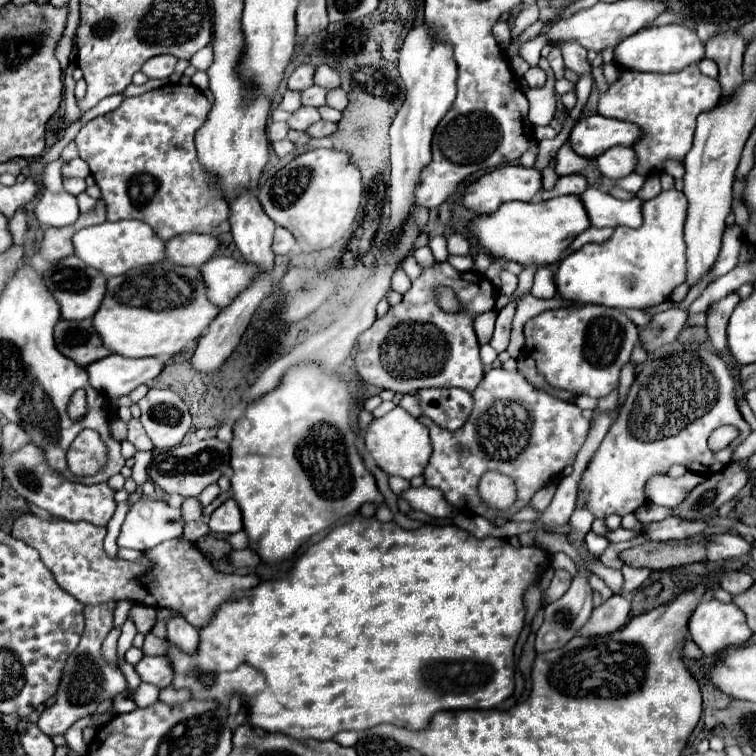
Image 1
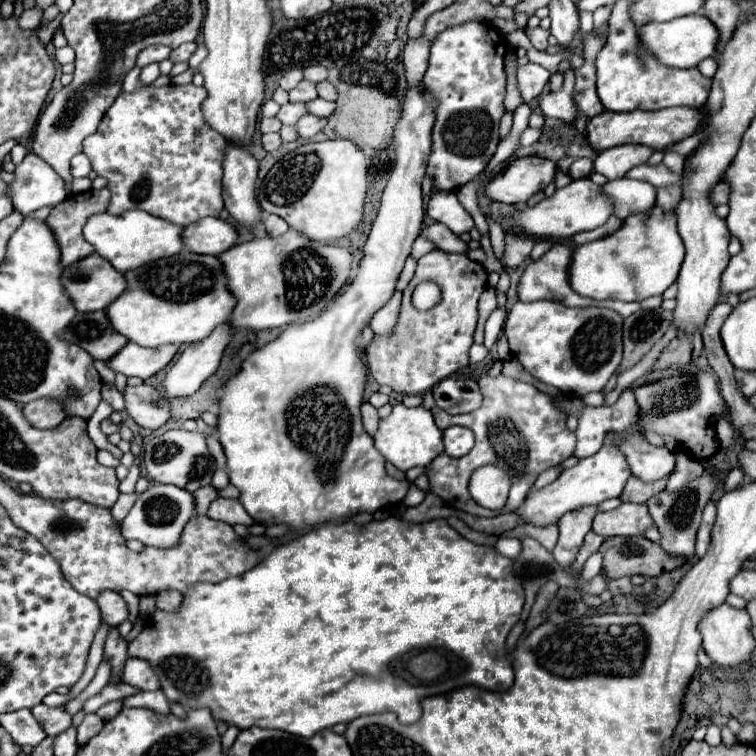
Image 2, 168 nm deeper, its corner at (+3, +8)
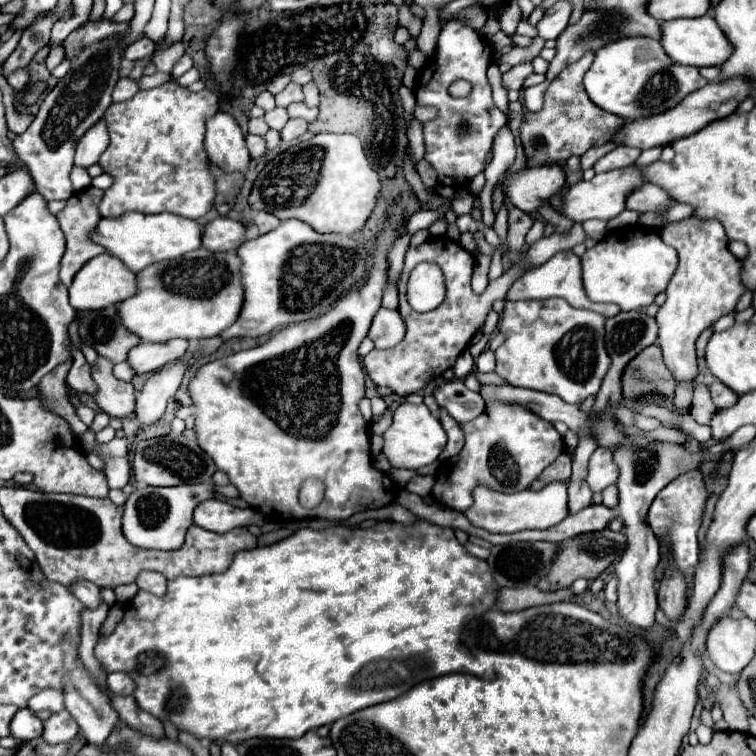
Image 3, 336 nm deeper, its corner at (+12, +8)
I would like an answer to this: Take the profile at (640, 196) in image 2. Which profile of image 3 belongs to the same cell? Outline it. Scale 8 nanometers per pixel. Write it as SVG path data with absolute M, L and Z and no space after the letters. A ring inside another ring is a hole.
M646 183L642 189L634 191L628 201L626 201L626 209L638 211L638 213L646 213L646 211L662 211L666 207L672 205L672 197L668 195L668 191L664 191L662 187L656 187L654 183Z

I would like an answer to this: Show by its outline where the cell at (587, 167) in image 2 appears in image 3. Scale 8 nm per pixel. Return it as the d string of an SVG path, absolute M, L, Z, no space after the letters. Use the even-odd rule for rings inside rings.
M606 143L606 145L602 145L602 147L592 147L592 149L588 149L588 151L580 157L580 161L582 161L582 169L590 169L590 167L594 167L594 163L596 163L600 157L604 157L606 153L610 153L616 145L618 145L618 143Z

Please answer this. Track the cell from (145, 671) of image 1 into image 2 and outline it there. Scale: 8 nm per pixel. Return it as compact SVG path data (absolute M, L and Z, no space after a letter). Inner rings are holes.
M129 657L123 667L123 681L143 691L155 691L161 687L151 663L145 659L133 659L133 657Z

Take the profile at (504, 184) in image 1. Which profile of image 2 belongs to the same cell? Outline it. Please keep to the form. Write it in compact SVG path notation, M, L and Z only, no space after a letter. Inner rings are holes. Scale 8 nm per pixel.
M541 157L513 159L485 187L485 197L509 205L525 203L533 193L545 189L557 171L557 165Z

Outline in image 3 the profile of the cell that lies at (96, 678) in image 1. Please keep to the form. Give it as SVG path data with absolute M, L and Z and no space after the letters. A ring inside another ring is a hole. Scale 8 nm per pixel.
M18 709L12 719L12 737L20 741L30 741L42 735L42 721L30 709Z

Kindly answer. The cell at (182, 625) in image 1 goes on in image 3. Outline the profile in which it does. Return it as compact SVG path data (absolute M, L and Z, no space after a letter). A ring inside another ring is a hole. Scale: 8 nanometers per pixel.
M140 571L136 577L136 585L144 591L150 591L154 595L164 595L166 593L166 577L156 573L156 571Z

